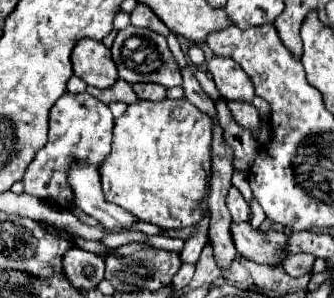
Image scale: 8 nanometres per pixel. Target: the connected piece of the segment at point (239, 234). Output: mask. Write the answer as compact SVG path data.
M233 223L231 233L233 233L237 253L243 255L245 259L277 267L289 257L285 255L287 235L281 231L261 233L261 231L255 231L249 223L239 223L239 225Z

